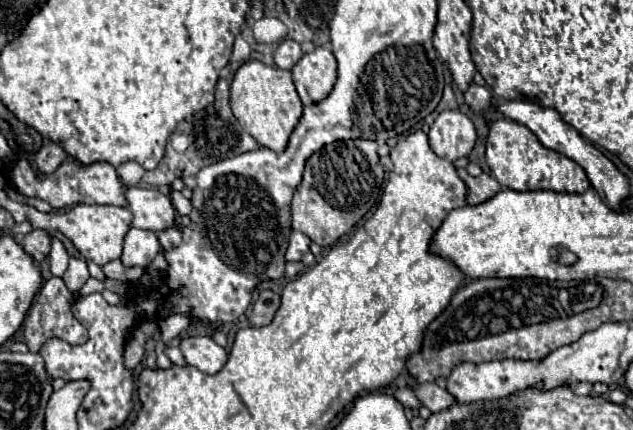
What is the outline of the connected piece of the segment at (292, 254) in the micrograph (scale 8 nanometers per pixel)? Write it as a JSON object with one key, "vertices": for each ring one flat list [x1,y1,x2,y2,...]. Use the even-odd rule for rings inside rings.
{"vertices":[[293,231,291,237,289,237,289,247,287,247,287,253,285,253,285,261,301,261,301,257,309,251,309,237,305,237,303,233,299,231]]}

